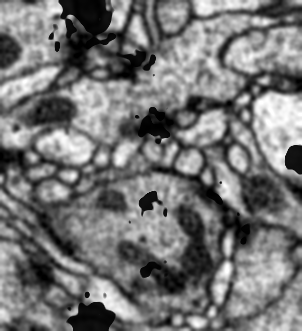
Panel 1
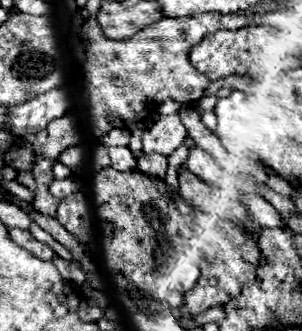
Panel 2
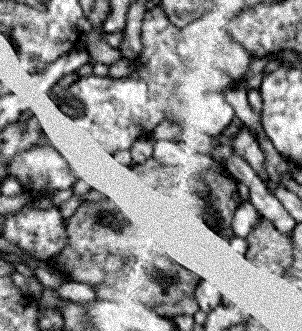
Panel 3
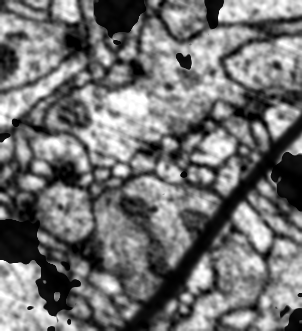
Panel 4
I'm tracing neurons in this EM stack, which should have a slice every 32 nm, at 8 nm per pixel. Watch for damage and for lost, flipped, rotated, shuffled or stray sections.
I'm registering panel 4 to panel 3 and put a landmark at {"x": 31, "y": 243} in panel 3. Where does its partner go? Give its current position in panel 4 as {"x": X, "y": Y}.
{"x": 63, "y": 222}

